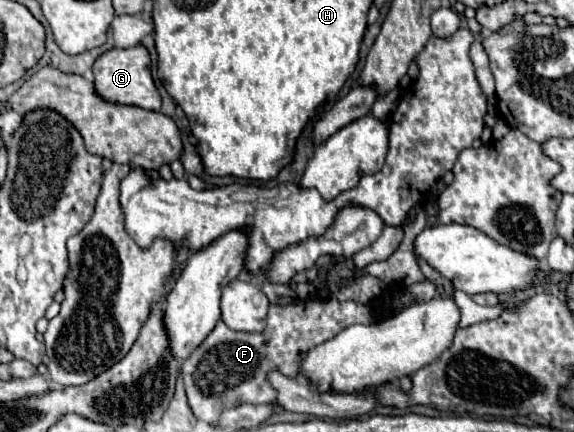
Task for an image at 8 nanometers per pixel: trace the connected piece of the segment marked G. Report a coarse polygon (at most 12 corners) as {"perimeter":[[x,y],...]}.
{"perimeter":[[143,45],[111,49],[93,63],[95,93],[159,111]]}

